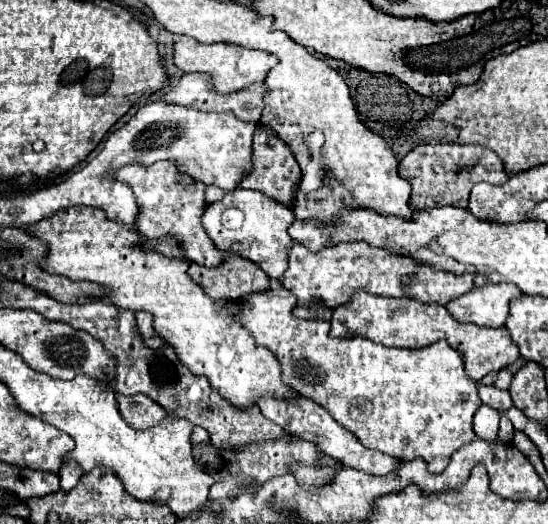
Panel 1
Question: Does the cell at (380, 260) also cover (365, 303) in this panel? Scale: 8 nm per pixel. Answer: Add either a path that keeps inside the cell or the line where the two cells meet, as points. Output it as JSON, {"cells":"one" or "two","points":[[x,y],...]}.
{"cells":"two","points":[[333,310],[338,306],[350,303],[352,296],[355,296],[356,292],[359,291],[368,291],[376,296],[409,298],[424,302]]}

